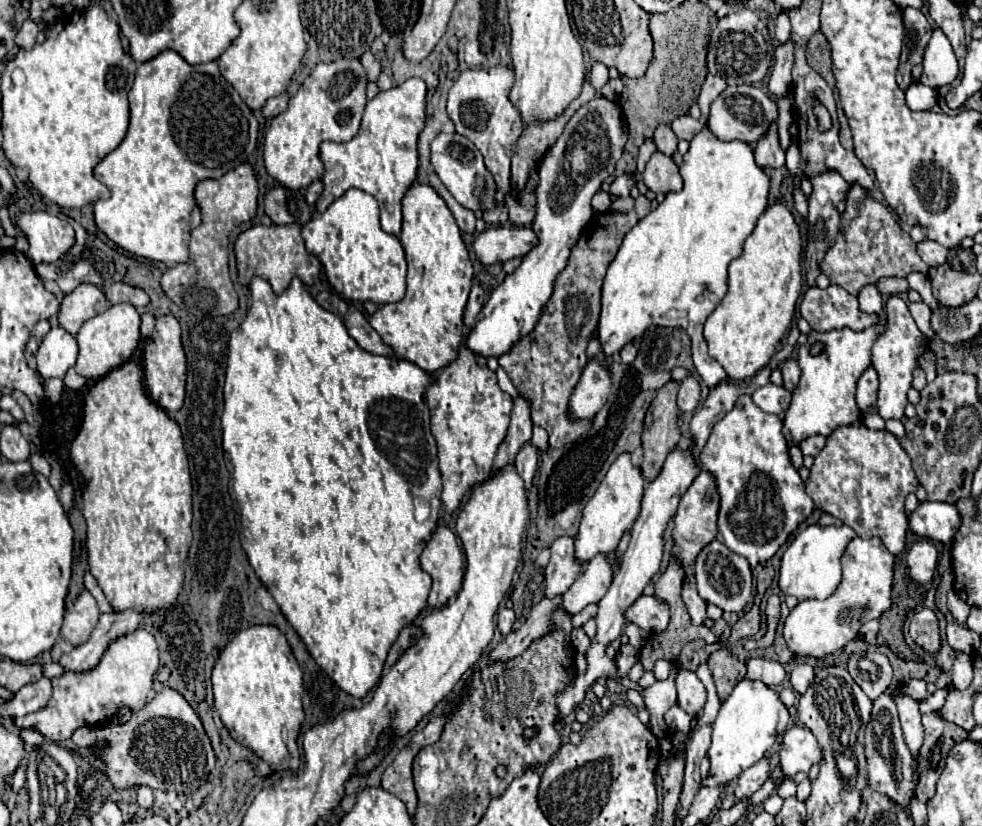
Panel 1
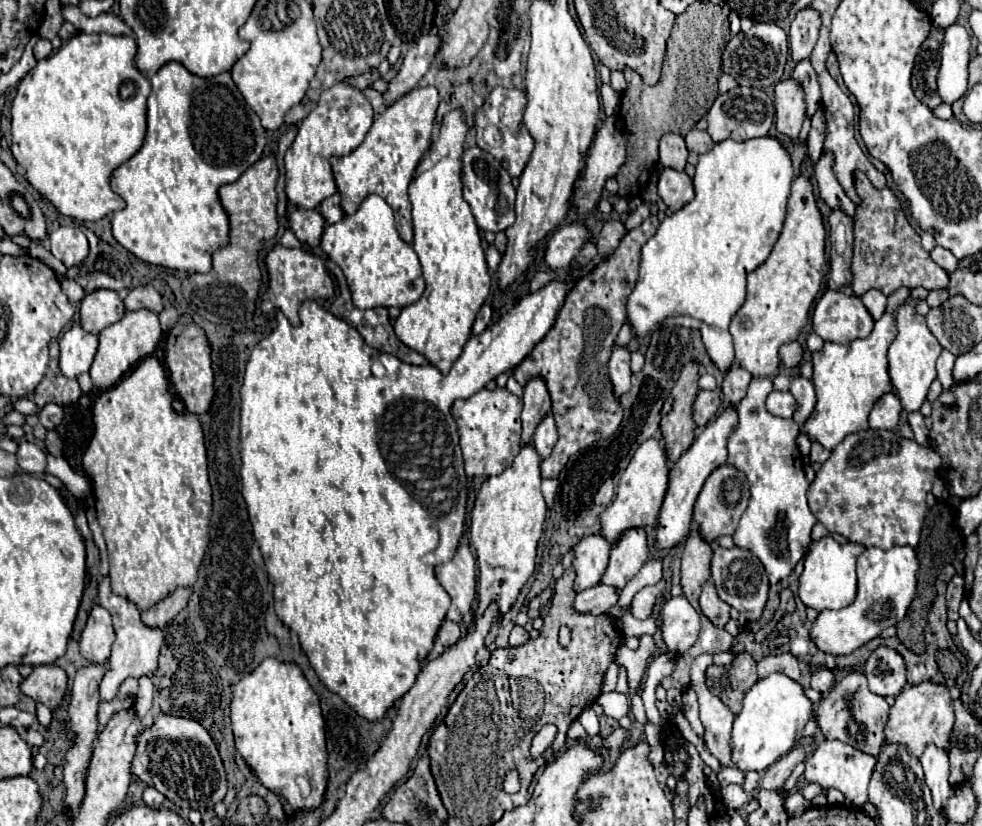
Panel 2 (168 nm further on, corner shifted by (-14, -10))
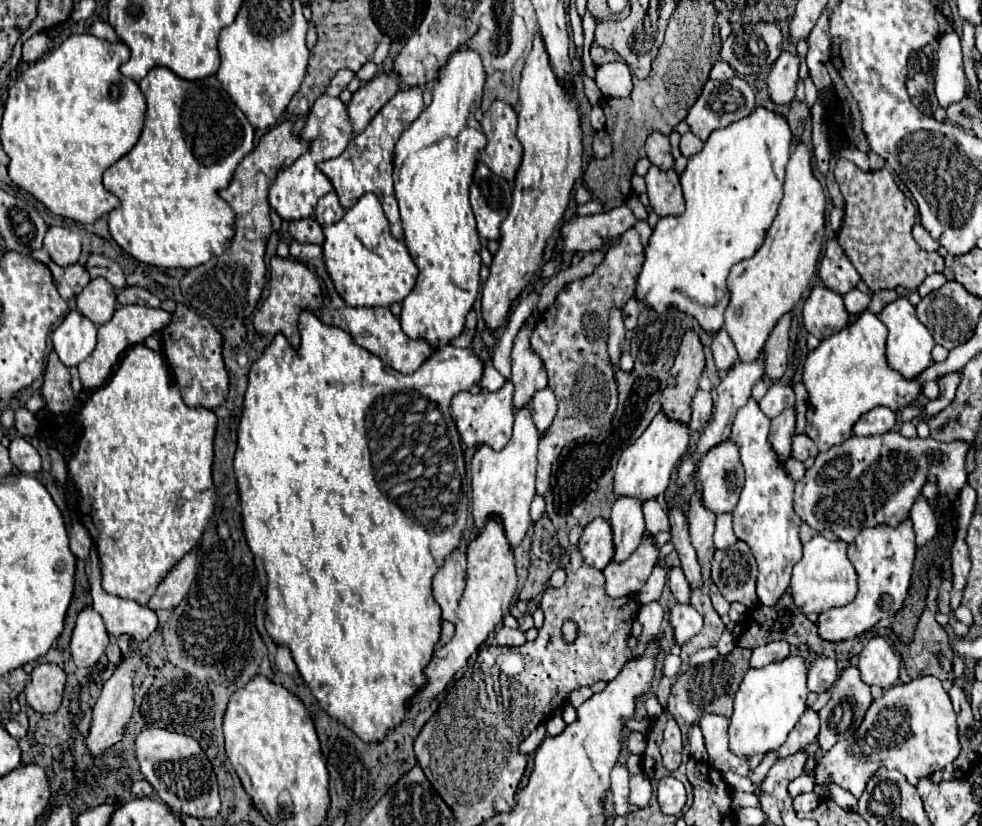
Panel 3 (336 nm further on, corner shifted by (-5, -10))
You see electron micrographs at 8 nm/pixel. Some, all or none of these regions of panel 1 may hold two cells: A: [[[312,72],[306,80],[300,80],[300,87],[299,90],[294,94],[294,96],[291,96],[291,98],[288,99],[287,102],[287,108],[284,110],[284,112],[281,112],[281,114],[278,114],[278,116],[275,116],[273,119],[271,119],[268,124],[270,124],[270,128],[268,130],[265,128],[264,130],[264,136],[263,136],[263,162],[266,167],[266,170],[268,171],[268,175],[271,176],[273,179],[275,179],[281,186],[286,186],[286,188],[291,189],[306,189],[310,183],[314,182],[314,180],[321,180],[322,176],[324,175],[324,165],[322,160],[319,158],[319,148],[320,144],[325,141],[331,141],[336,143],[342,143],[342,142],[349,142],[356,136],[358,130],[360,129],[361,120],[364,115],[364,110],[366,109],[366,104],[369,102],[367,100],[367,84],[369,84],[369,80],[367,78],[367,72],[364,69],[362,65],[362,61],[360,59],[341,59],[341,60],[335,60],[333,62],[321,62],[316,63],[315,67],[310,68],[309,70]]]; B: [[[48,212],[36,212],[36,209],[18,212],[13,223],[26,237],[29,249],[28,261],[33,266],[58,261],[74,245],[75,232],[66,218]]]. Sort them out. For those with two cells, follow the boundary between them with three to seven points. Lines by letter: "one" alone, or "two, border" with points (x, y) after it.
A: one
B: one

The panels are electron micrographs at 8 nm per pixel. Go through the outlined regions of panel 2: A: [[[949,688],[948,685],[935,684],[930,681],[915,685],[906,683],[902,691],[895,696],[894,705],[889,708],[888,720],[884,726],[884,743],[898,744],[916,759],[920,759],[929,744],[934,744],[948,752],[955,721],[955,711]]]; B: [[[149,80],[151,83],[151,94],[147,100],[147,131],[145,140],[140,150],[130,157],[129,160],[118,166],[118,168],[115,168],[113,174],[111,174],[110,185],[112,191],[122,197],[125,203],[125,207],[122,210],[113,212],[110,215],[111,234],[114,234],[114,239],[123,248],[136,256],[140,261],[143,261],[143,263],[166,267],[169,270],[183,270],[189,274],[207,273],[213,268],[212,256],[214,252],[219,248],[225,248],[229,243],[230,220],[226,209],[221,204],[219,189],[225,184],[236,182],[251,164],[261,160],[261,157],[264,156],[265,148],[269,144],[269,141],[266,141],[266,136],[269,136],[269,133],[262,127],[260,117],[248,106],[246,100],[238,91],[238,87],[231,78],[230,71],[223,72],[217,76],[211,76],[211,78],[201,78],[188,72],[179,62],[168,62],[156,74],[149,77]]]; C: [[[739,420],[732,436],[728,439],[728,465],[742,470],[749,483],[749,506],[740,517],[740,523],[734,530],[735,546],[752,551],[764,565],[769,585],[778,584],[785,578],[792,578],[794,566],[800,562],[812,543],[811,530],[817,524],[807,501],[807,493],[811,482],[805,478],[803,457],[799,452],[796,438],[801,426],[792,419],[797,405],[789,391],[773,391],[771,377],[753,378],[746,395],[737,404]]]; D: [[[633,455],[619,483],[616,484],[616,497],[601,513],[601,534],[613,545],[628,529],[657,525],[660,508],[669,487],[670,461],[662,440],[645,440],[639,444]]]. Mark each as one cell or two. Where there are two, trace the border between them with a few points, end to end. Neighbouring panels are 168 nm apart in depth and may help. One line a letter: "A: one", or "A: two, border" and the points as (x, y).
A: one
B: one
C: two, border (772, 390), (767, 395), (764, 406), (777, 416), (791, 419)
D: one

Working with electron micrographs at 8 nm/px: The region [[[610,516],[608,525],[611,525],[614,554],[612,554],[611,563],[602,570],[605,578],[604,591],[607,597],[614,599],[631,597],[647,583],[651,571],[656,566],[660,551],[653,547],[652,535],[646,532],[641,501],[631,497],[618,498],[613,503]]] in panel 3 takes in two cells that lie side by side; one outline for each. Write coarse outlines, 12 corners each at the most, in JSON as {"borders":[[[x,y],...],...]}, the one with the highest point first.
{"borders":[[[618,498],[611,563],[635,553],[646,531],[642,502]],[[645,531],[621,564],[602,570],[607,597],[634,596],[647,583],[660,554]]]}

